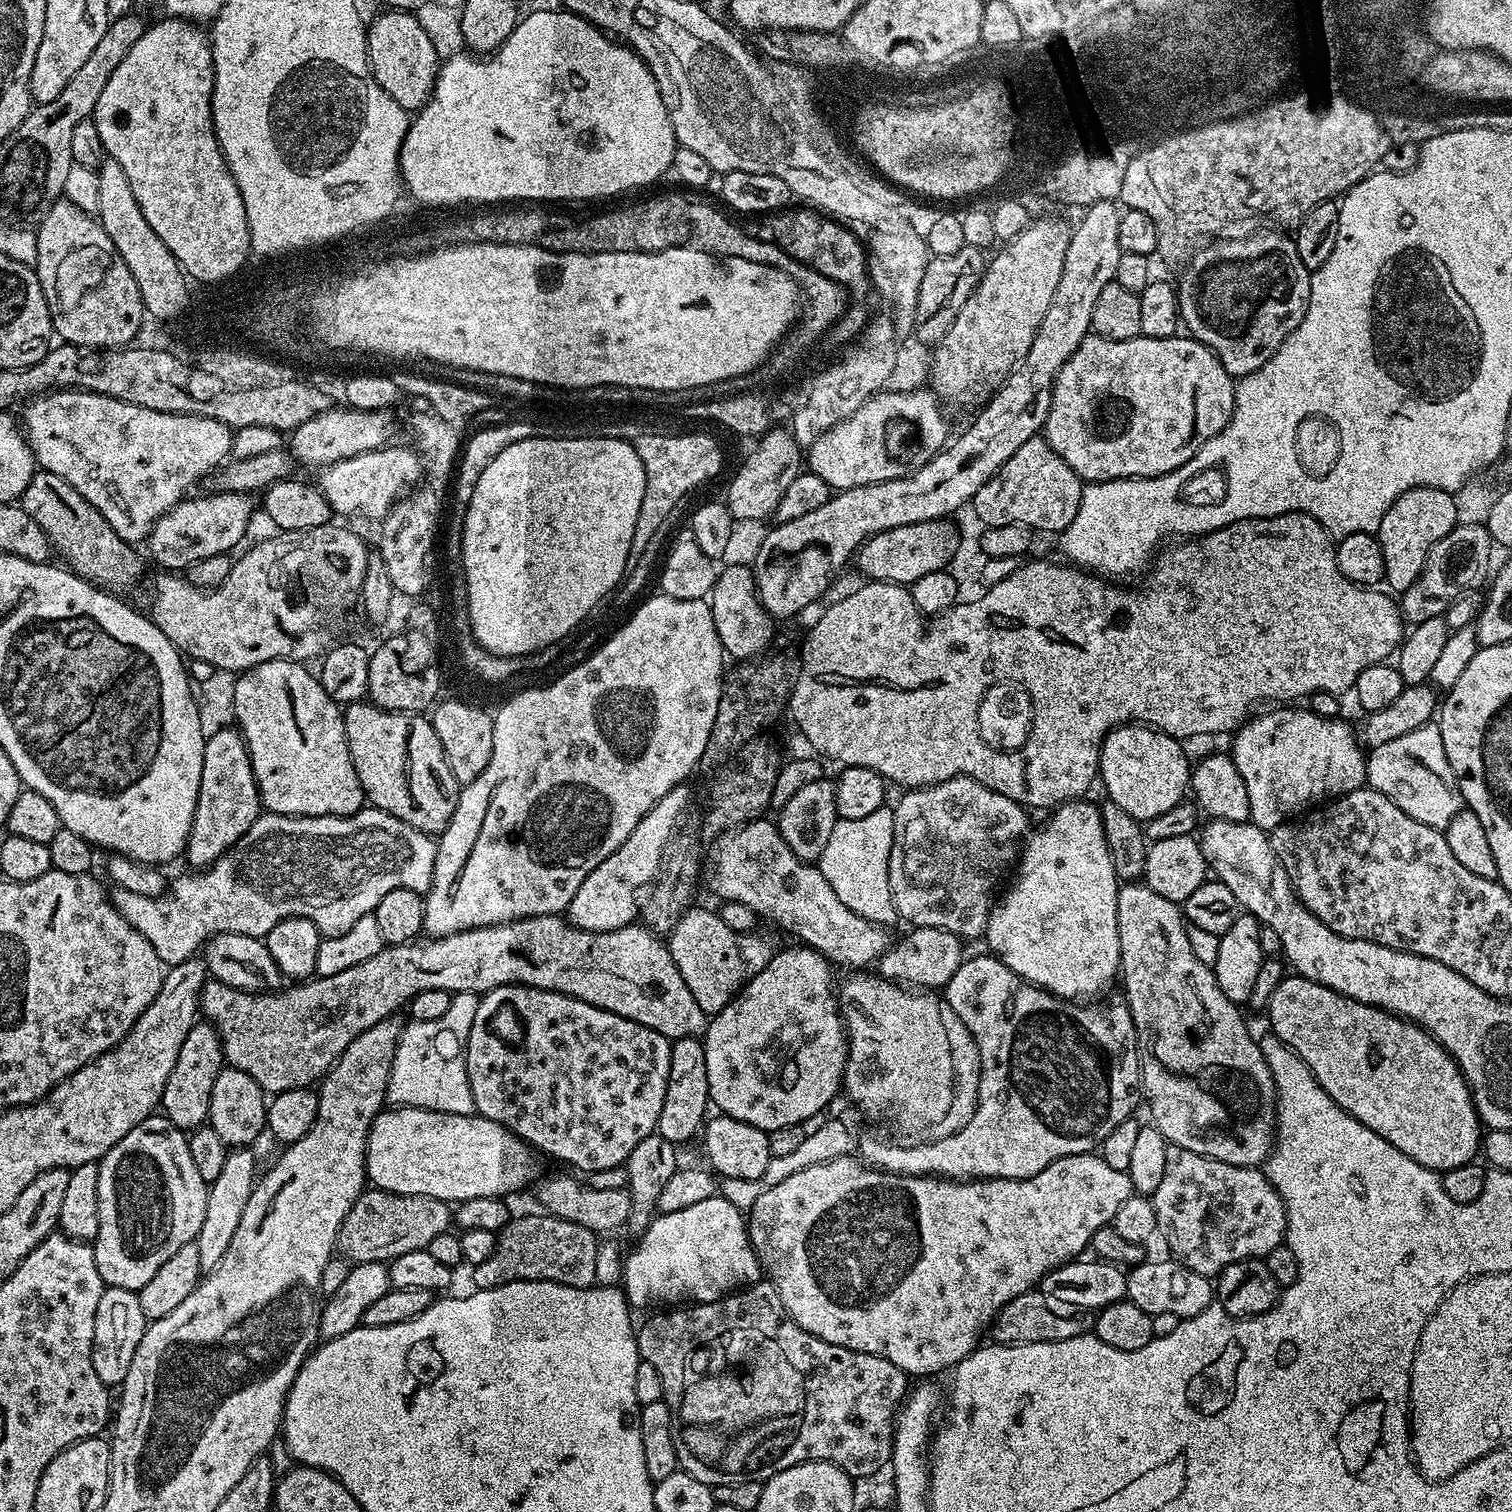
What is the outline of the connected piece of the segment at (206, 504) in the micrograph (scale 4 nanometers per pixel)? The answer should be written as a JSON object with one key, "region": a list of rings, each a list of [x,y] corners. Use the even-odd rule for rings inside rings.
{"region":[[[212,492],[207,495],[193,495],[181,500],[169,512],[162,514],[162,518],[158,518],[152,527],[146,547],[149,554],[164,567],[161,569],[187,570],[191,564],[198,562],[198,558],[231,553],[232,547],[247,534],[248,523],[252,520],[252,504],[245,493]]]}

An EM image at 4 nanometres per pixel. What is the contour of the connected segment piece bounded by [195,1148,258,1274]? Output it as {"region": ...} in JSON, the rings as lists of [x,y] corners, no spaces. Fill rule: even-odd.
{"region":[[[238,1148],[229,1151],[226,1163],[214,1183],[208,1185],[206,1198],[206,1218],[202,1218],[202,1230],[196,1235],[198,1255],[202,1261],[202,1273],[213,1272],[222,1262],[222,1254],[226,1254],[226,1246],[234,1238],[234,1230],[238,1230],[238,1221],[246,1210],[246,1202],[250,1202],[250,1194],[256,1187],[258,1171],[256,1172],[256,1156],[248,1148]]]}

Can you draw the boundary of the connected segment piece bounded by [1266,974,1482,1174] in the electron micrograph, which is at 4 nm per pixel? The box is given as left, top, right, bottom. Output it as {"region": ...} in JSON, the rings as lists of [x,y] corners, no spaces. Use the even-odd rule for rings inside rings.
{"region":[[[1299,974],[1285,975],[1284,979],[1278,982],[1274,994],[1270,994],[1266,1015],[1268,1015],[1268,1024],[1272,1027],[1269,1028],[1271,1035],[1277,1036],[1282,1043],[1298,1053],[1302,1062],[1306,1062],[1306,1066],[1310,1066],[1310,1070],[1322,1086],[1322,1090],[1326,1090],[1326,1094],[1330,1094],[1330,1098],[1334,1098],[1338,1107],[1349,1112],[1358,1122],[1362,1122],[1362,1126],[1374,1130],[1374,1134],[1378,1134],[1386,1142],[1390,1142],[1390,1146],[1402,1150],[1402,1154],[1406,1154],[1406,1158],[1414,1158],[1414,1162],[1426,1166],[1437,1174],[1449,1172],[1458,1166],[1466,1166],[1477,1159],[1482,1148],[1482,1125],[1472,1101],[1472,1092],[1468,1089],[1468,1083],[1464,1080],[1459,1066],[1456,1065],[1456,1059],[1425,1028],[1419,1028],[1411,1020],[1405,1020],[1402,1016],[1394,1016],[1391,1012],[1383,1012],[1381,1008],[1363,1004],[1346,994],[1330,990],[1330,986],[1322,986],[1317,980],[1311,980]]]}

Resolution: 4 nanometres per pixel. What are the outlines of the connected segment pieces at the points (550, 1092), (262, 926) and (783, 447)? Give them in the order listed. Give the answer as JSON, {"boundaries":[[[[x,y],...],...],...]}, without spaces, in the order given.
{"boundaries":[[[[503,984],[480,996],[478,1014],[474,1014],[474,1026],[470,1026],[468,1051],[464,1054],[464,1061],[474,1106],[479,1115],[498,1122],[503,1128],[509,1128],[518,1139],[537,1153],[545,1152],[564,1164],[573,1164],[577,1168],[577,1173],[587,1174],[594,1170],[610,1170],[627,1165],[630,1154],[638,1146],[638,1142],[655,1133],[658,1114],[662,1114],[662,1101],[666,1098],[666,1082],[670,1078],[671,1049],[671,1043],[662,1034],[613,1012],[590,1006],[590,1002],[582,1002],[561,992],[527,988],[525,984]]],[[[371,806],[361,808],[352,816],[283,816],[273,812],[264,812],[254,822],[254,826],[250,826],[250,830],[246,830],[246,834],[242,834],[242,838],[238,838],[238,842],[234,842],[234,846],[222,853],[213,864],[203,870],[193,871],[191,873],[193,876],[182,877],[180,880],[181,892],[177,894],[176,900],[168,900],[167,895],[134,894],[130,890],[122,890],[117,887],[111,889],[110,899],[112,905],[118,910],[118,914],[122,914],[122,918],[126,918],[126,922],[130,922],[130,926],[134,926],[134,930],[138,930],[138,934],[142,934],[142,938],[146,938],[146,942],[150,942],[150,946],[154,946],[154,954],[158,954],[161,962],[166,966],[171,966],[193,959],[201,951],[202,945],[209,936],[216,936],[220,932],[229,932],[230,934],[246,934],[247,936],[263,938],[268,935],[270,930],[274,930],[274,926],[278,926],[278,922],[282,922],[286,918],[306,918],[310,922],[314,922],[314,926],[318,926],[320,935],[324,938],[346,934],[346,930],[350,930],[350,926],[354,926],[354,922],[358,922],[358,918],[373,915],[378,902],[382,902],[382,898],[386,898],[386,894],[390,894],[390,890],[405,888],[421,894],[427,893],[434,874],[436,845],[437,841],[429,833],[414,830],[410,826],[406,826],[406,822]]],[[[769,427],[759,437],[756,452],[752,452],[740,464],[736,477],[728,484],[726,503],[732,511],[733,521],[764,520],[775,513],[778,502],[782,502],[782,494],[786,494],[786,486],[794,482],[794,478],[802,471],[802,449],[787,427]]]]}

